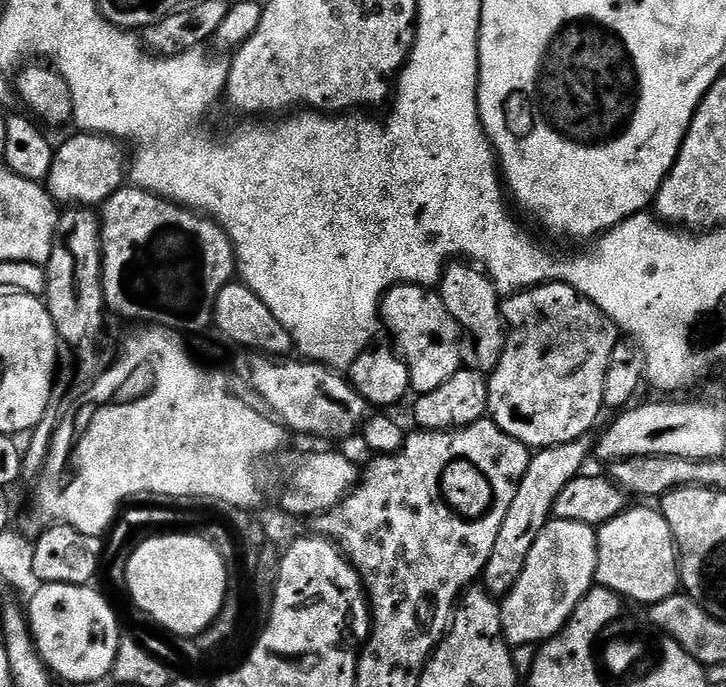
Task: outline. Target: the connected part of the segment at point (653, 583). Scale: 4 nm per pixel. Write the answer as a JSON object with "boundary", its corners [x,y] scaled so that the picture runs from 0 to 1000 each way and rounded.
{"boundary":[[[882,737],[887,739],[866,738],[840,760],[825,764],[821,776],[821,841],[820,849],[829,856],[839,856],[855,870],[866,868],[877,873],[886,882],[897,882],[933,866],[938,854],[937,817],[931,802],[931,785],[926,782],[923,766],[917,760],[913,744],[898,741],[898,737]]]}

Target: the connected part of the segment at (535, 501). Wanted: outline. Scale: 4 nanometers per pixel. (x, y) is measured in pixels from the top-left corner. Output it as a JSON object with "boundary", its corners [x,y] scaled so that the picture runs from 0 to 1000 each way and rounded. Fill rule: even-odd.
{"boundary":[[[800,638],[791,643],[764,646],[760,652],[745,652],[729,668],[725,690],[713,707],[713,719],[708,719],[708,731],[702,731],[702,742],[691,758],[691,771],[686,771],[680,801],[664,834],[664,854],[668,862],[693,870],[709,853],[736,789],[741,789],[741,777],[747,777],[755,758],[762,755],[760,738],[763,731],[769,731],[769,719],[774,719],[774,707],[780,707],[780,702],[806,686],[804,674],[810,664],[813,670],[817,658],[817,642]]]}

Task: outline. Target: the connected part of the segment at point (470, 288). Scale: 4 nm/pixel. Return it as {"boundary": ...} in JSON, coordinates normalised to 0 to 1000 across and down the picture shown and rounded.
{"boundary":[[[645,381],[618,384],[606,403],[603,424],[614,451],[620,451],[624,463],[634,470],[638,488],[650,493],[650,502],[638,508],[638,528],[654,541],[676,544],[689,525],[697,488],[690,426],[685,425],[671,396]]]}

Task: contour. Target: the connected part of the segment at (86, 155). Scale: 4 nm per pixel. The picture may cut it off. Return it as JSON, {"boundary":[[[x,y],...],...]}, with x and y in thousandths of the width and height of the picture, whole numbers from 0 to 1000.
{"boundary":[[[106,191],[103,197],[80,210],[72,223],[72,240],[63,263],[66,281],[83,300],[142,300],[161,277],[172,272],[172,217],[152,198],[134,198],[131,192],[112,191]]]}

